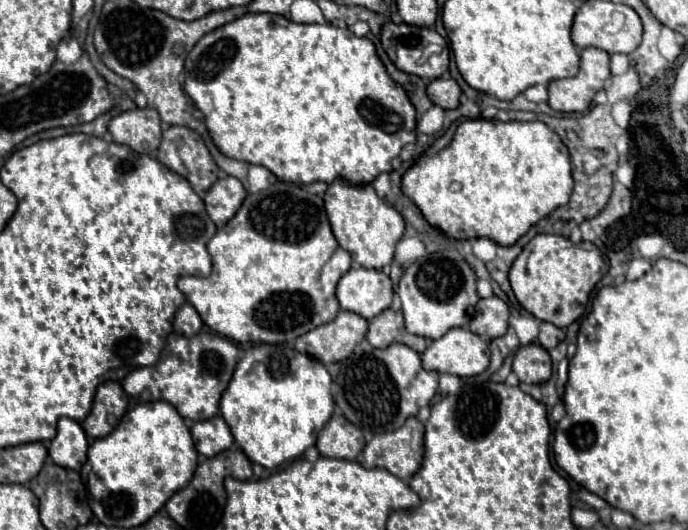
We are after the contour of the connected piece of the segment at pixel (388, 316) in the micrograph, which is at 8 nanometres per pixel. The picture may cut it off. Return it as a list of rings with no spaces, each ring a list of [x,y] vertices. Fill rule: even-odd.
[[[385,309],[383,313],[379,313],[369,321],[367,341],[373,347],[389,347],[389,343],[405,343],[417,353],[423,353],[427,347],[427,339],[407,333],[401,311],[393,311],[393,309]]]

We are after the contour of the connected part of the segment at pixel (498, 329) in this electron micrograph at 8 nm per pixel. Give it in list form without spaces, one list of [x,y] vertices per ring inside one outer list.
[[[499,297],[479,299],[477,313],[471,319],[471,331],[477,335],[487,335],[489,339],[505,335],[509,327],[509,307]]]

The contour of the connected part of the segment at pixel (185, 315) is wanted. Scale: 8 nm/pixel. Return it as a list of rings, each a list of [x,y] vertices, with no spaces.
[[[185,303],[175,315],[175,321],[173,321],[175,333],[179,333],[179,335],[195,335],[195,333],[201,331],[201,327],[203,327],[203,321],[197,315],[195,307],[191,303]]]

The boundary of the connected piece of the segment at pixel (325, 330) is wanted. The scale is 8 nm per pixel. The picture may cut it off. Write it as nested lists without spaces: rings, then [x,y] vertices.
[[[339,311],[337,317],[331,323],[319,325],[313,331],[301,335],[295,341],[295,349],[299,353],[305,353],[305,355],[315,357],[321,363],[335,363],[335,361],[341,361],[341,359],[345,359],[345,357],[349,357],[353,353],[355,345],[363,341],[365,331],[367,331],[367,319],[363,319],[361,315],[351,313],[351,311]]]

